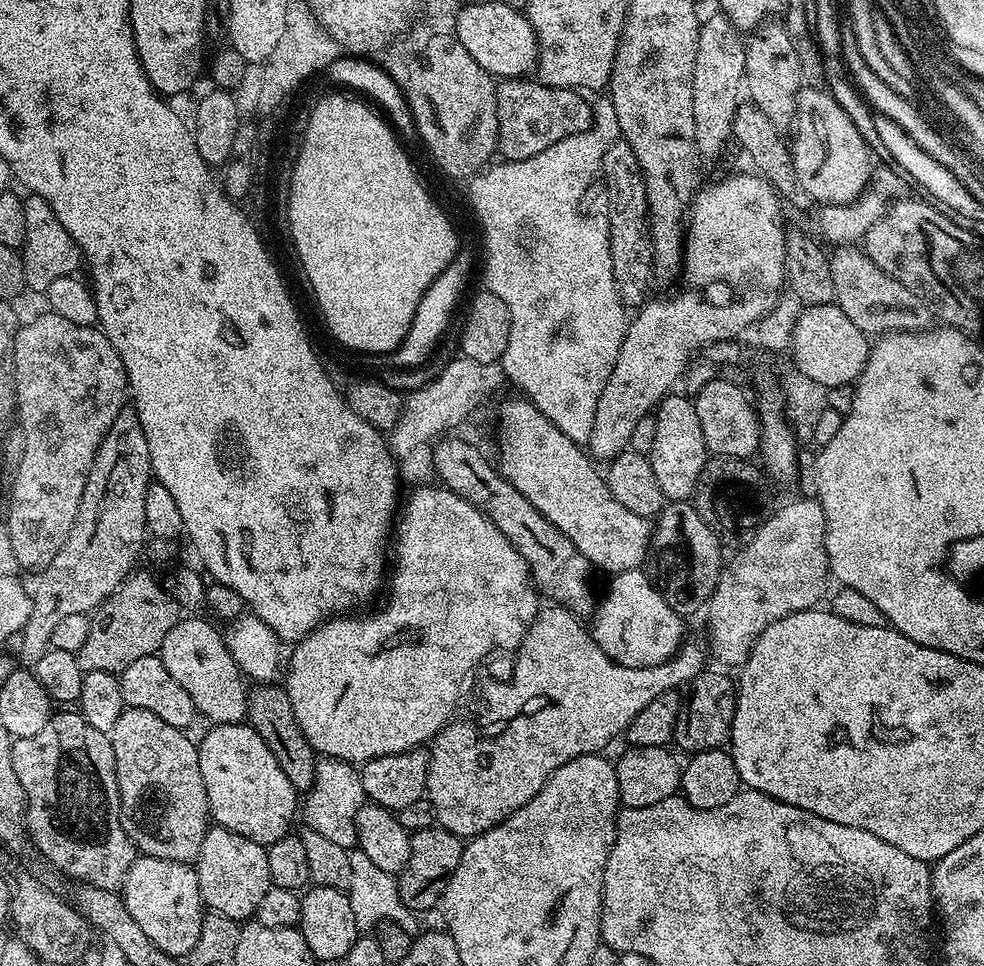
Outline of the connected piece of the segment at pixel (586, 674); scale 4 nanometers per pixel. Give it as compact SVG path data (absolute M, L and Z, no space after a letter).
M563 606L541 607L540 611L536 614L535 622L532 623L530 630L524 636L522 643L520 643L520 647L515 649L516 665L512 668L512 681L509 684L490 685L484 692L484 709L473 720L453 719L436 735L435 740L431 741L428 753L428 777L426 778L428 790L426 798L434 806L436 822L439 827L461 838L471 838L482 834L486 830L490 830L494 826L498 826L506 818L510 818L510 814L514 814L514 810L526 806L526 802L530 802L530 798L534 798L534 794L538 794L538 790L542 790L542 786L548 781L550 774L554 774L554 770L558 770L558 766L566 766L566 762L570 762L579 756L594 756L603 753L605 751L604 747L615 736L623 737L627 733L630 722L634 722L636 715L645 706L650 706L650 702L654 702L654 698L658 698L658 694L683 689L692 683L693 678L705 671L704 652L706 656L706 648L703 643L700 643L701 645L691 644L691 642L681 644L680 650L676 655L658 666L631 668L630 666L622 666L610 659L596 645L596 639L592 637L591 631L585 625L583 628L580 624L583 624L581 617L577 616L574 612L569 612Z

